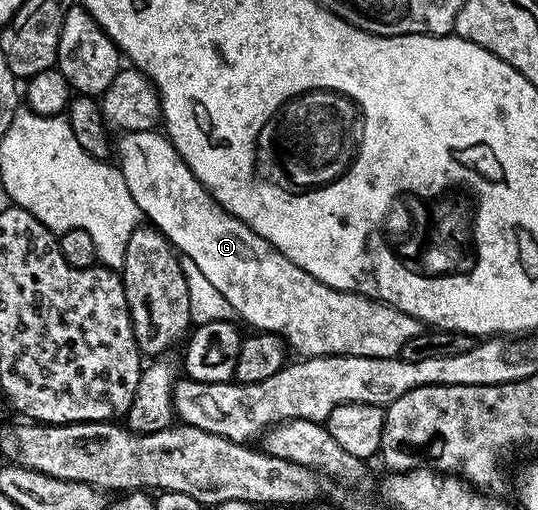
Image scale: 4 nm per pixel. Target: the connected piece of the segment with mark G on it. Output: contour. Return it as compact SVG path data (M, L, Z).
M157 130L125 132L118 138L121 139L118 142L116 139L115 154L121 157L119 165L127 180L127 188L131 188L131 196L135 196L135 204L139 204L148 225L155 227L181 258L190 258L194 262L195 268L199 268L199 272L203 272L203 276L207 276L212 286L227 299L227 304L231 304L234 315L242 323L245 321L249 328L266 334L278 334L285 339L290 351L298 350L298 355L307 358L340 354L395 358L400 355L403 344L411 340L411 336L423 333L423 324L415 316L407 316L407 312L399 312L399 308L374 298L331 288L315 280L311 272L303 272L299 264L291 264L287 256L260 238L247 224L228 214L209 195L205 185L194 176L191 168L187 168L164 133Z

